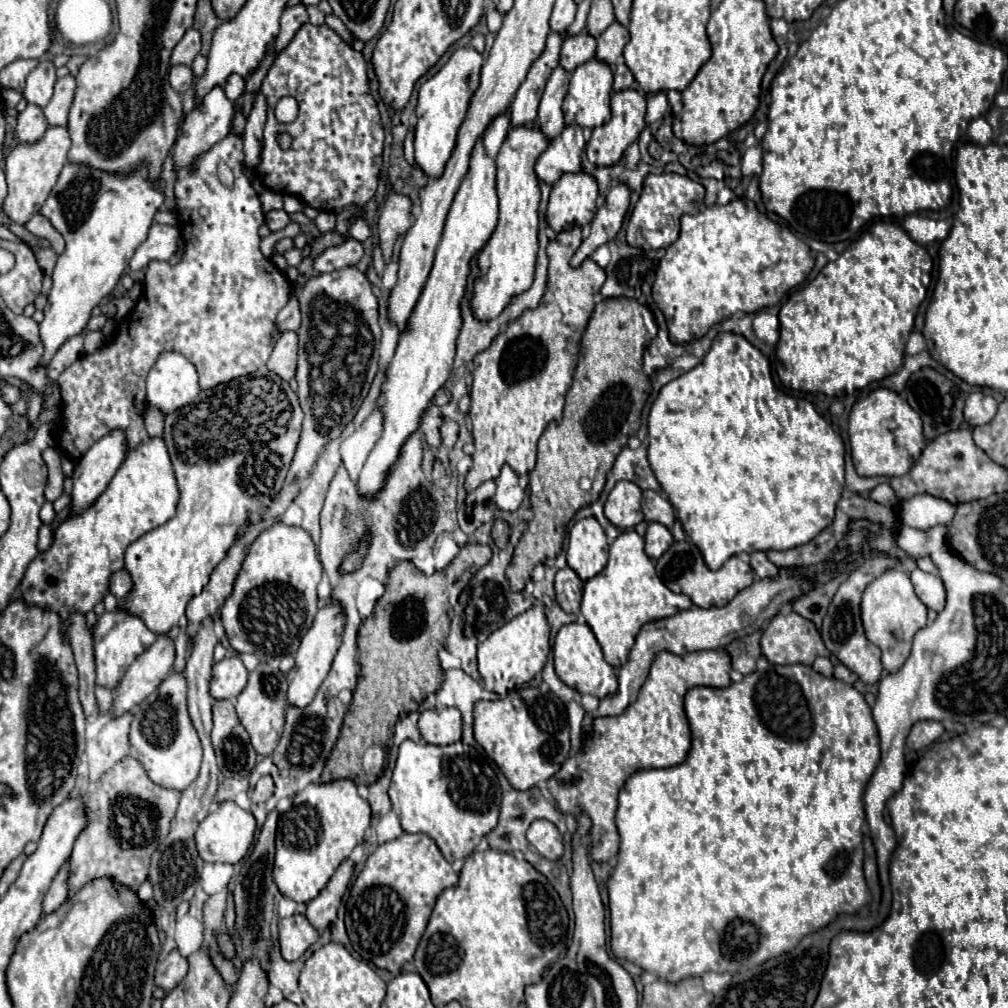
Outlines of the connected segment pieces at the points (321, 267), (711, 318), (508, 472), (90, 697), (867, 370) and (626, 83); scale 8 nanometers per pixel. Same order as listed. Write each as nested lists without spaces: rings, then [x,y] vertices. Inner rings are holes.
[[[347,238],[343,244],[327,248],[317,260],[315,260],[315,272],[333,272],[345,266],[355,266],[363,256],[361,242]]]
[[[735,198],[725,206],[713,204],[695,216],[681,216],[679,238],[667,248],[665,256],[659,262],[652,297],[667,320],[669,340],[673,344],[683,344],[703,338],[713,324],[733,316],[735,312],[751,314],[761,308],[775,306],[787,296],[793,286],[801,284],[807,278],[813,264],[815,262],[809,246],[793,236],[789,228],[783,228],[777,222],[769,220],[755,208],[751,200]]]
[[[503,464],[501,474],[495,482],[497,482],[497,506],[501,510],[511,510],[511,512],[517,510],[525,496],[523,488],[517,484],[517,474],[507,464]]]
[[[71,616],[69,640],[75,654],[75,664],[79,670],[79,700],[83,704],[87,720],[97,718],[97,700],[93,694],[95,688],[95,656],[93,656],[93,636],[85,626],[85,616]]]
[[[873,222],[859,240],[855,240],[839,260],[829,262],[805,290],[789,296],[779,312],[781,340],[777,342],[777,360],[781,364],[777,364],[777,374],[783,386],[841,396],[895,374],[903,364],[905,342],[913,330],[917,308],[927,292],[921,284],[923,258],[929,258],[927,250],[913,242],[899,224]]]
[[[619,64],[617,70],[615,70],[615,82],[613,82],[613,90],[619,92],[619,90],[625,90],[625,88],[631,88],[635,82],[633,74],[629,72],[629,68],[625,64]]]

